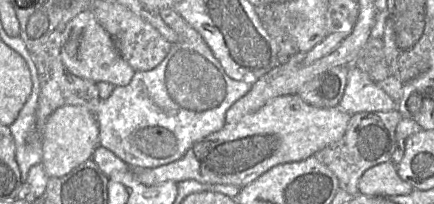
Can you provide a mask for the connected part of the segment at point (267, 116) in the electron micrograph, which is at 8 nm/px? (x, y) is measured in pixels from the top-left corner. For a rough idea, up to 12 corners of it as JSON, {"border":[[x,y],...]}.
{"border":[[297,94],[225,124],[178,160],[110,177],[244,187],[340,140],[351,114]]}

